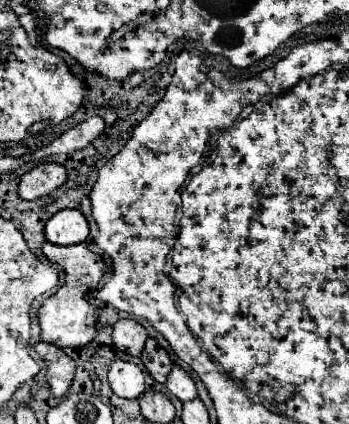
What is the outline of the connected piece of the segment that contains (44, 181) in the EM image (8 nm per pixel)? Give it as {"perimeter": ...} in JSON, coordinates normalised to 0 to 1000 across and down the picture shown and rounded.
{"perimeter":[[[117,384],[100,399],[77,403],[54,432],[60,469],[112,469],[175,441],[192,422],[192,403],[169,384]]]}

